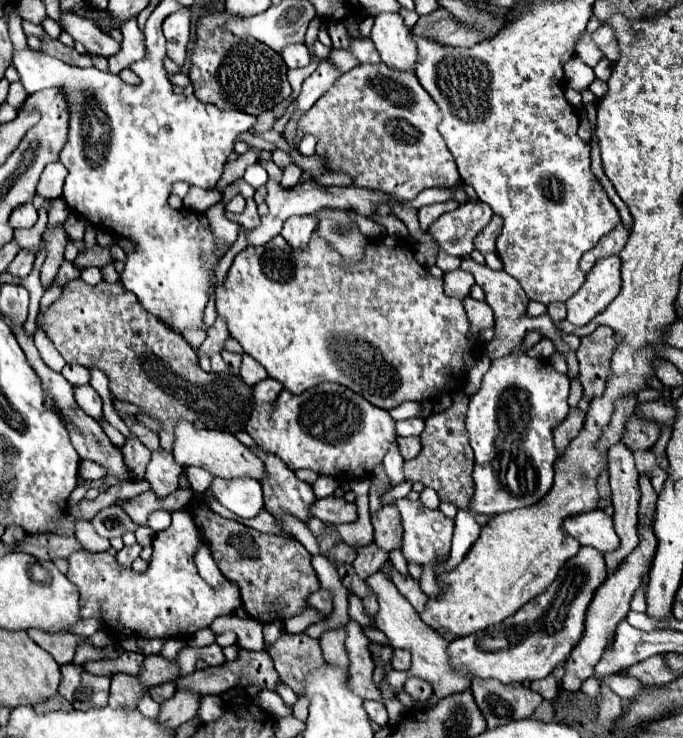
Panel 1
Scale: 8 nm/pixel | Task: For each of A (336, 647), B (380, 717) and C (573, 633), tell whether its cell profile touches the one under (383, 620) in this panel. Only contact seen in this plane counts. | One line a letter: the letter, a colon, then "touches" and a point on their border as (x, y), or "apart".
A: apart
B: apart
C: touches (454, 665)

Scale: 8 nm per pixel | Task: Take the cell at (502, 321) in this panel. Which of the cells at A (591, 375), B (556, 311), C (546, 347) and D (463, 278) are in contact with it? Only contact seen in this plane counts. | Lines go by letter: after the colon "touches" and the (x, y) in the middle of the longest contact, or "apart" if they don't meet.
A: touches (578, 363)
B: touches (551, 318)
C: touches (551, 340)
D: touches (469, 273)

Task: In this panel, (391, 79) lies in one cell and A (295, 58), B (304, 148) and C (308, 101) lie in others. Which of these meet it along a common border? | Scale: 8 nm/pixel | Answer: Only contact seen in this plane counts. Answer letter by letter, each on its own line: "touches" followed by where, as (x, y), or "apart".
A: apart
B: touches (315, 138)
C: touches (322, 95)

